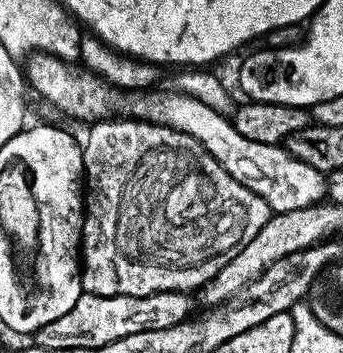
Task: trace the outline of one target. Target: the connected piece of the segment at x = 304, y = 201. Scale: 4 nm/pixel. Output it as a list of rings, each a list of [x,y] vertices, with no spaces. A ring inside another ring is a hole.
[[[35,51],[26,56],[25,63],[25,79],[30,90],[32,87],[57,110],[73,119],[84,119],[87,125],[126,116],[128,119],[144,119],[147,123],[160,123],[181,133],[189,133],[189,137],[197,140],[217,160],[221,169],[233,177],[233,181],[241,181],[245,189],[257,193],[257,197],[271,206],[272,212],[305,209],[324,202],[327,193],[327,175],[324,172],[290,155],[286,146],[261,145],[261,141],[249,141],[249,137],[241,137],[226,114],[209,108],[197,97],[172,89],[130,90],[124,93],[78,62],[67,62],[47,52]]]

